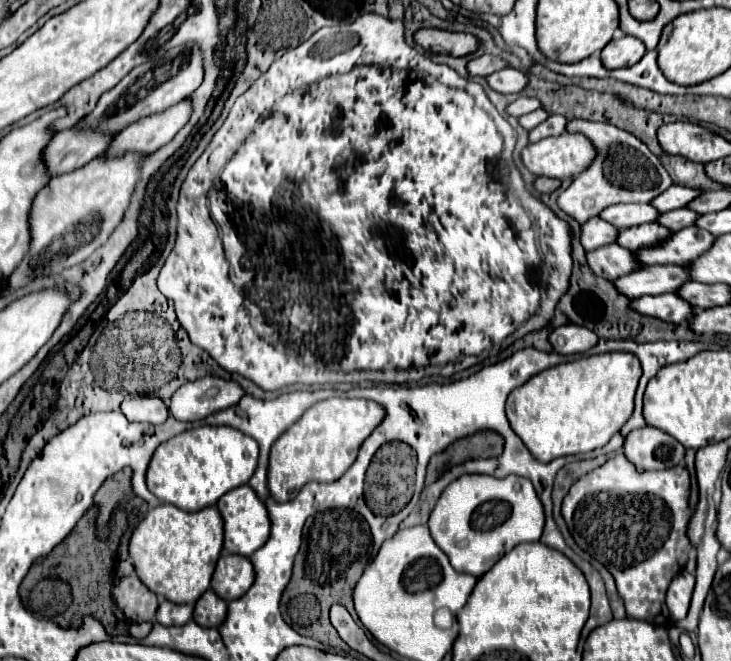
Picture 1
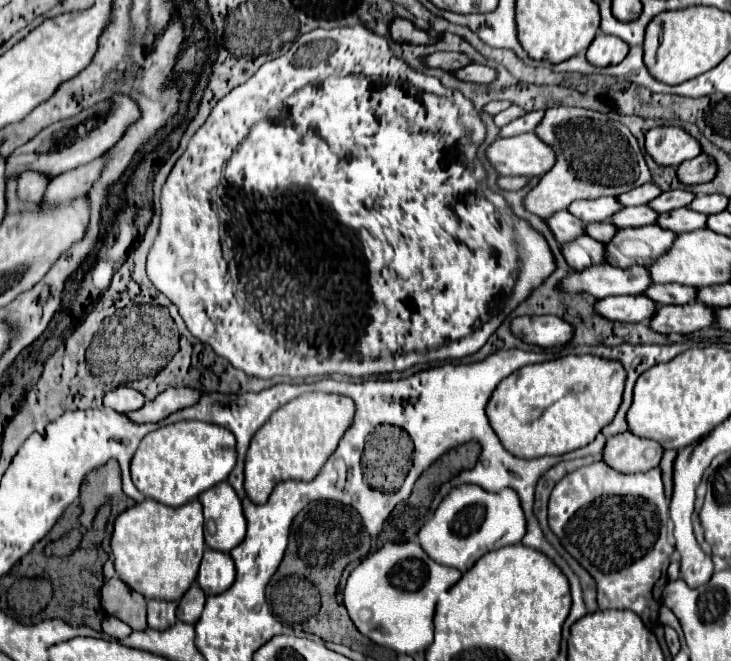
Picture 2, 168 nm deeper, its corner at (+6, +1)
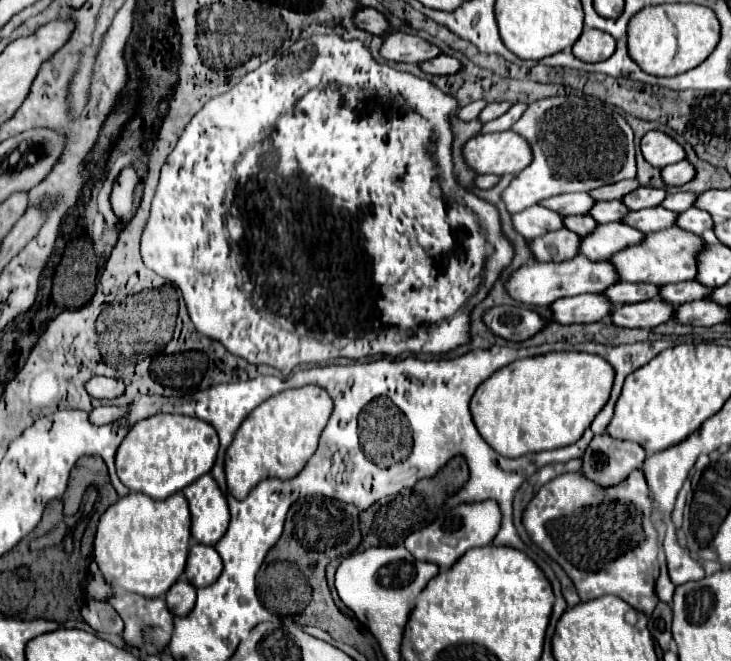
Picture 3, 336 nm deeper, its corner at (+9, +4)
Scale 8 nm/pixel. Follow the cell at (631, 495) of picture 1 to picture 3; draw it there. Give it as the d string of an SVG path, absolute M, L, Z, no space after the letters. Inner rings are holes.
M641 469L611 487L601 487L579 471L563 473L541 487L527 505L523 523L531 539L573 579L581 601L617 595L633 609L651 615L659 601L655 581L661 551L651 511L651 495Z

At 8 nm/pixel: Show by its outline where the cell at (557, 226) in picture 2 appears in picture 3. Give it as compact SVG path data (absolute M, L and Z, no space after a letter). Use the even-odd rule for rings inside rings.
M533 205L513 215L513 225L525 239L537 239L549 231L563 229L563 217L551 209L545 209L543 205Z

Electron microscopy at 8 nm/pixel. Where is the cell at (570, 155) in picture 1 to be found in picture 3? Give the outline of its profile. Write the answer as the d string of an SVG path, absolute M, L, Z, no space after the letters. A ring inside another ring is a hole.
M513 131L481 133L467 141L463 153L471 169L493 175L521 173L533 161L529 143Z

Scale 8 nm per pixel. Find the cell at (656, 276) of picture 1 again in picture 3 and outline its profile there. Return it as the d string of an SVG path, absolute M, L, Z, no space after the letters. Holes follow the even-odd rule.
M577 255L573 261L563 263L531 263L521 267L507 281L507 291L515 301L527 305L551 305L563 297L575 297L581 293L603 293L611 285L619 283L619 273L611 261L589 261L585 255Z

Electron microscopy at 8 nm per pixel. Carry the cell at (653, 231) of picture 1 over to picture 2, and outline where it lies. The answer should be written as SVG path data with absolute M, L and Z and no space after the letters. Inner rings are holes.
M596 222L596 224L588 224L588 226L584 226L584 230L586 230L586 234L588 236L592 236L594 240L600 240L600 242L608 242L608 240L612 240L612 236L616 234L616 226L612 224L612 222Z

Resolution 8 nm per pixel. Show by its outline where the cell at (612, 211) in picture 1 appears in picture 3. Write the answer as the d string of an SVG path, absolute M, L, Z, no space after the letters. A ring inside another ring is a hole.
M565 193L549 197L549 201L541 201L541 205L561 213L563 217L569 217L569 215L587 215L589 209L595 205L595 199L589 193Z

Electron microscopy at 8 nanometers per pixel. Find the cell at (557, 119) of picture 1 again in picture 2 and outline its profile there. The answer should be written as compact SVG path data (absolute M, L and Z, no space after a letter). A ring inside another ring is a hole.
M540 110L526 112L524 116L520 116L520 118L512 120L510 124L502 126L500 128L500 136L506 138L506 136L518 136L518 134L524 134L524 132L534 132L534 128L542 120L542 116L544 116L544 112L540 112Z

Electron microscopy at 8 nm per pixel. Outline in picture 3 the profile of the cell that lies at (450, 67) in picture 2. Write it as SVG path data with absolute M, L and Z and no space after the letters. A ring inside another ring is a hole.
M391 31L385 39L383 39L383 47L381 47L381 55L389 61L403 61L403 63L415 63L419 65L421 61L429 61L439 57L443 51L421 39L415 35L407 35L407 33L397 33Z

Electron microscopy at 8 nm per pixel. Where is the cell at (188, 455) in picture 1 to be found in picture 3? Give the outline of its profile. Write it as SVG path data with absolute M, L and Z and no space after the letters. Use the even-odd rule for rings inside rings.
M155 415L139 421L117 449L117 475L129 491L145 493L153 499L167 499L187 485L207 475L219 453L219 435L207 421L187 415Z

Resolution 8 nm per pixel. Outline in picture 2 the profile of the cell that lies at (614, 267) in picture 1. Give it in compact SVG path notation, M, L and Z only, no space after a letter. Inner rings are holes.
M584 234L572 240L572 244L562 244L562 254L572 270L582 270L604 262L604 244Z

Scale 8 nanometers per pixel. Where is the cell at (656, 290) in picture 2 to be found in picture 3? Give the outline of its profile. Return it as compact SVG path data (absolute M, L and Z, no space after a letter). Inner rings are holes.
M617 283L613 289L607 289L605 295L615 305L627 305L627 303L641 303L659 297L657 285L645 285L645 283Z

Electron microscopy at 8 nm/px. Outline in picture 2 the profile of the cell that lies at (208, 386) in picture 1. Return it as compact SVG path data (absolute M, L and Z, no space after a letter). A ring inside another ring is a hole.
M168 388L164 390L160 396L156 396L152 402L144 402L144 408L136 410L136 412L128 412L124 414L128 420L142 424L142 422L158 422L162 418L166 418L168 414L192 406L196 404L200 398L198 390L192 388Z

